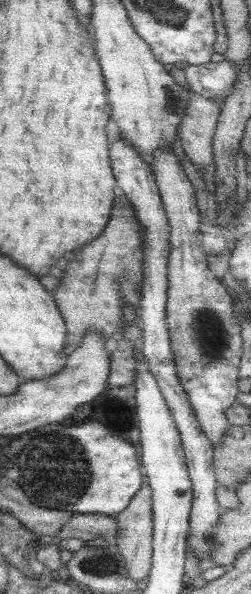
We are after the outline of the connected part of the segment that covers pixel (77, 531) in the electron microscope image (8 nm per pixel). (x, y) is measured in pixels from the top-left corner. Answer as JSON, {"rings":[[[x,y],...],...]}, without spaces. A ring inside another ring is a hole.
{"rings":[[[73,514],[69,522],[65,522],[63,530],[59,530],[59,540],[65,538],[77,538],[77,540],[95,540],[95,538],[103,538],[109,546],[117,544],[117,524],[109,518],[109,516],[101,516],[101,514]]]}

